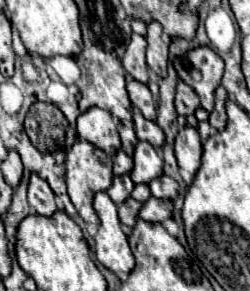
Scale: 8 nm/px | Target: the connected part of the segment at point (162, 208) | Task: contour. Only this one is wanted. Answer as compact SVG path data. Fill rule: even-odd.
M151 196L139 212L139 216L147 222L165 222L167 218L171 218L171 214L173 214L171 200L159 200L155 196Z

